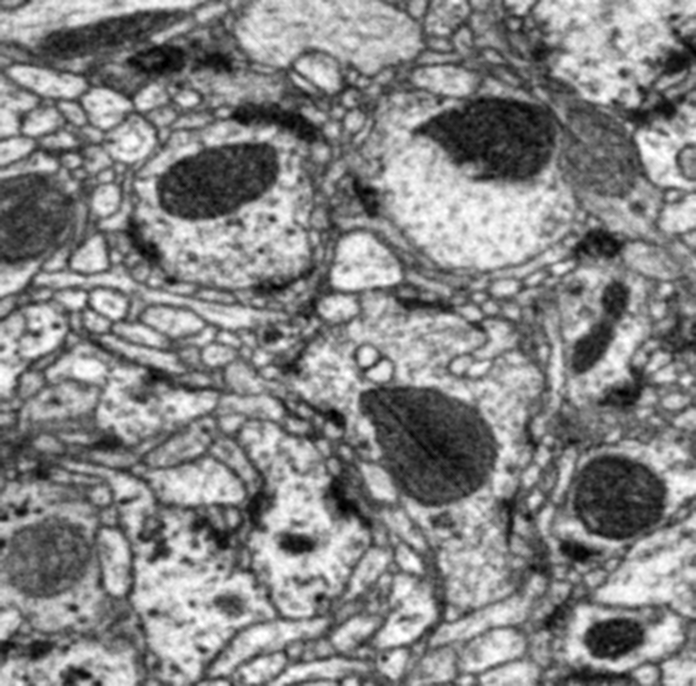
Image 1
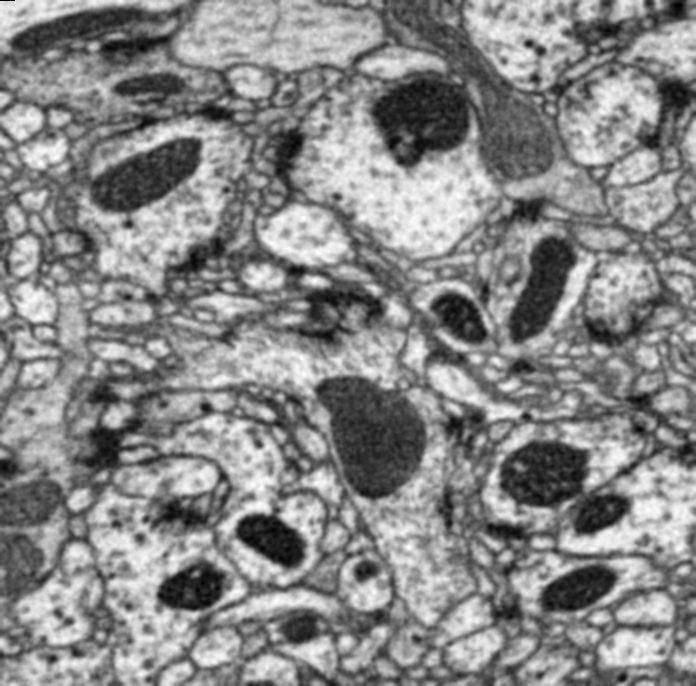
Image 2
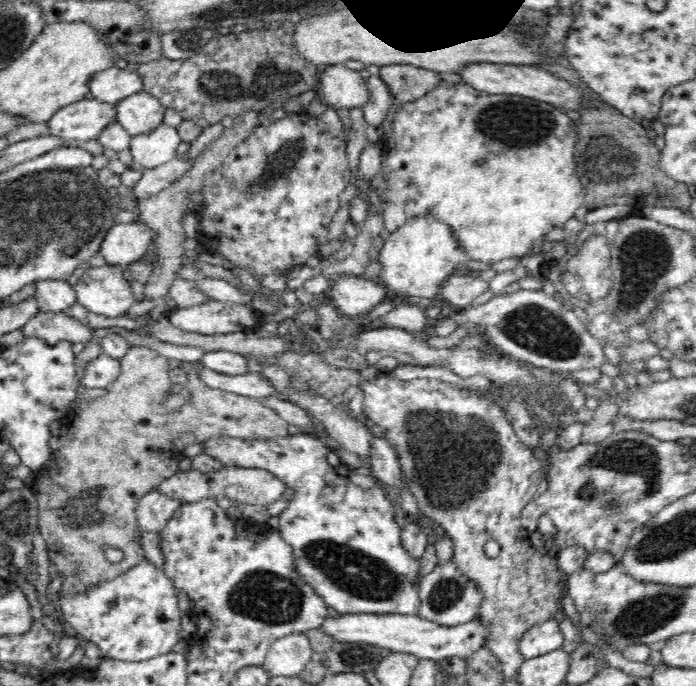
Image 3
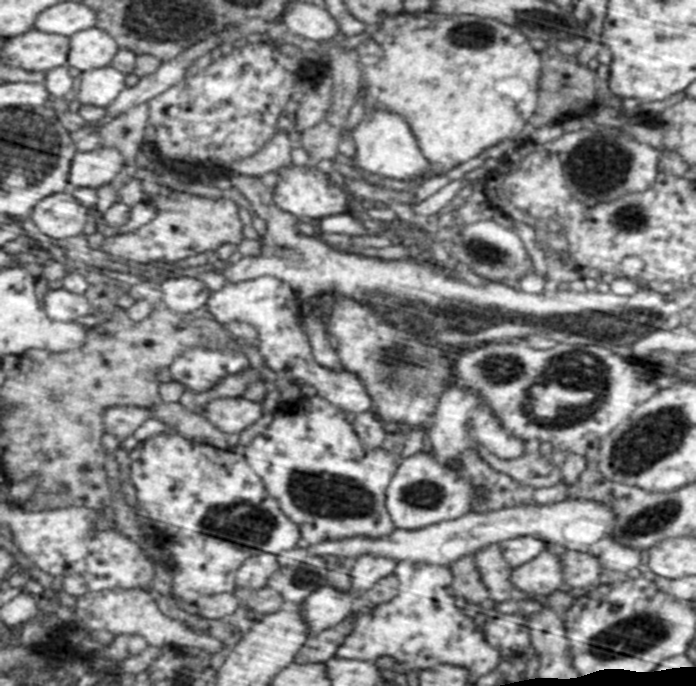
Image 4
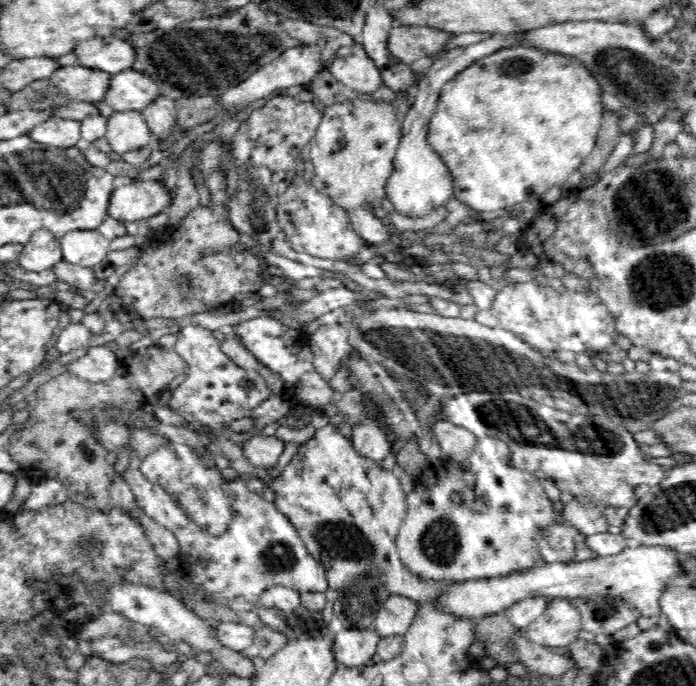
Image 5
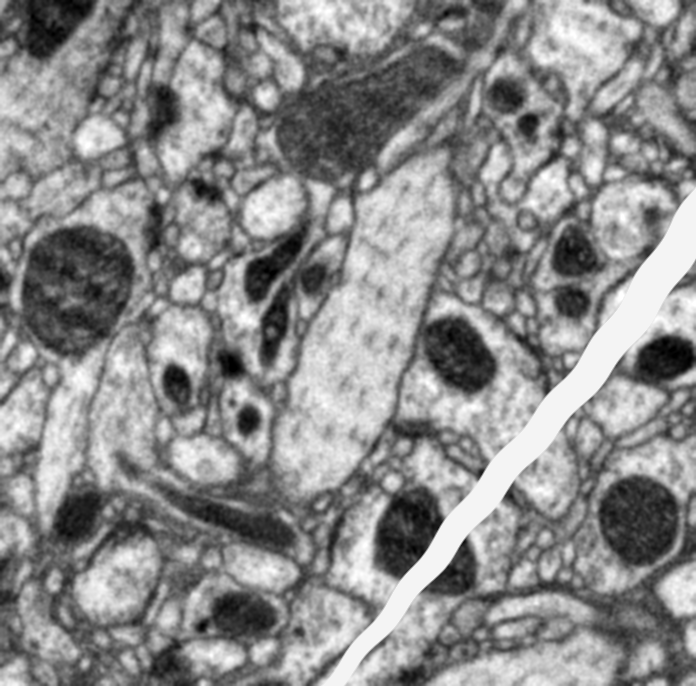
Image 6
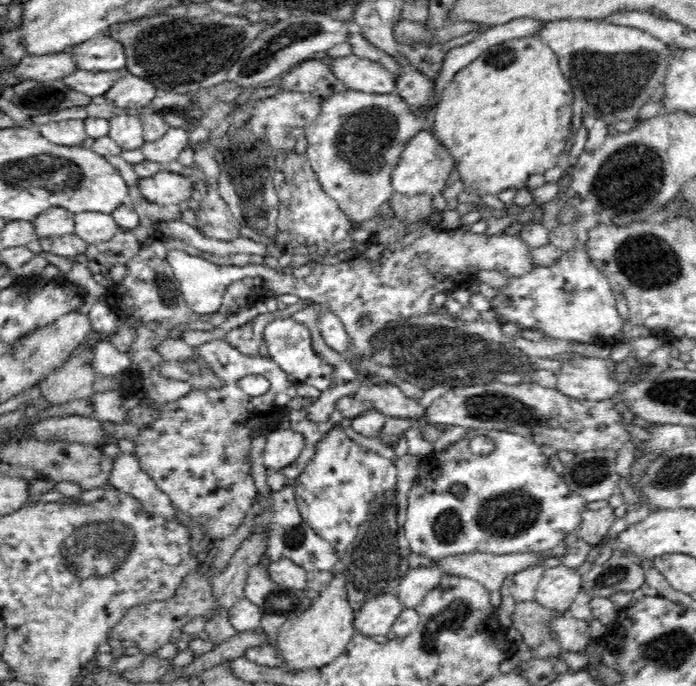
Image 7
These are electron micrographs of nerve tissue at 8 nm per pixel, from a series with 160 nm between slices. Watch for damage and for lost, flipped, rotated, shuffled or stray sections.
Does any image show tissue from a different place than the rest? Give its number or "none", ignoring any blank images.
6

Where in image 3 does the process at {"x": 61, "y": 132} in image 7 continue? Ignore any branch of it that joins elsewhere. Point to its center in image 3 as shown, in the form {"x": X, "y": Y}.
{"x": 65, "y": 157}

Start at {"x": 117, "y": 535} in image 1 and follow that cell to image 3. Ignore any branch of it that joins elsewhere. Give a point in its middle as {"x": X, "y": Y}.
{"x": 136, "y": 616}

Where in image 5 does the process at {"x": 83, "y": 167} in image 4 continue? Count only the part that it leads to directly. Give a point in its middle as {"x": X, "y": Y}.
{"x": 138, "y": 200}

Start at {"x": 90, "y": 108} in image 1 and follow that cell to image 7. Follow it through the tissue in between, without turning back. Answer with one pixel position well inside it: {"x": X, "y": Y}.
{"x": 130, "y": 92}

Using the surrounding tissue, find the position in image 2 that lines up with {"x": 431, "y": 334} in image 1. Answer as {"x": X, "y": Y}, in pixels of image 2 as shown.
{"x": 363, "y": 320}

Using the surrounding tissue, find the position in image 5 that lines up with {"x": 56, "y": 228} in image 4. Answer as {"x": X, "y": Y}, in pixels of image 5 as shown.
{"x": 77, "y": 263}

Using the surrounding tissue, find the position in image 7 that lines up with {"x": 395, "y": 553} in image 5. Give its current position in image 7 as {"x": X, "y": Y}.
{"x": 398, "y": 536}

